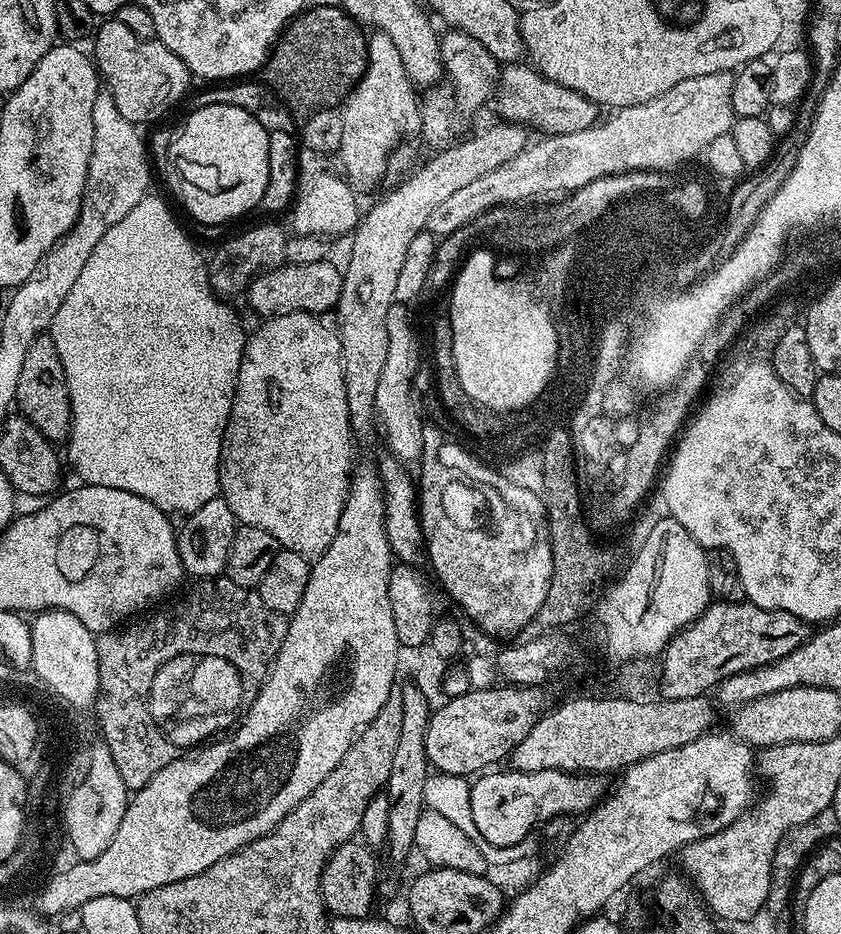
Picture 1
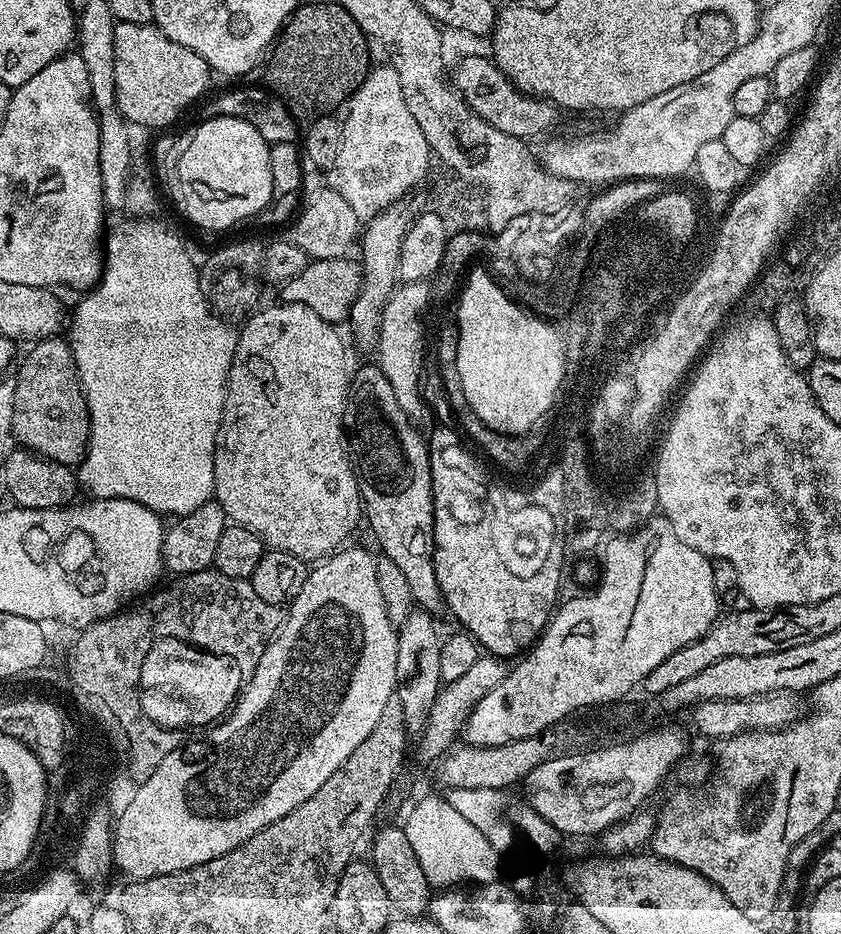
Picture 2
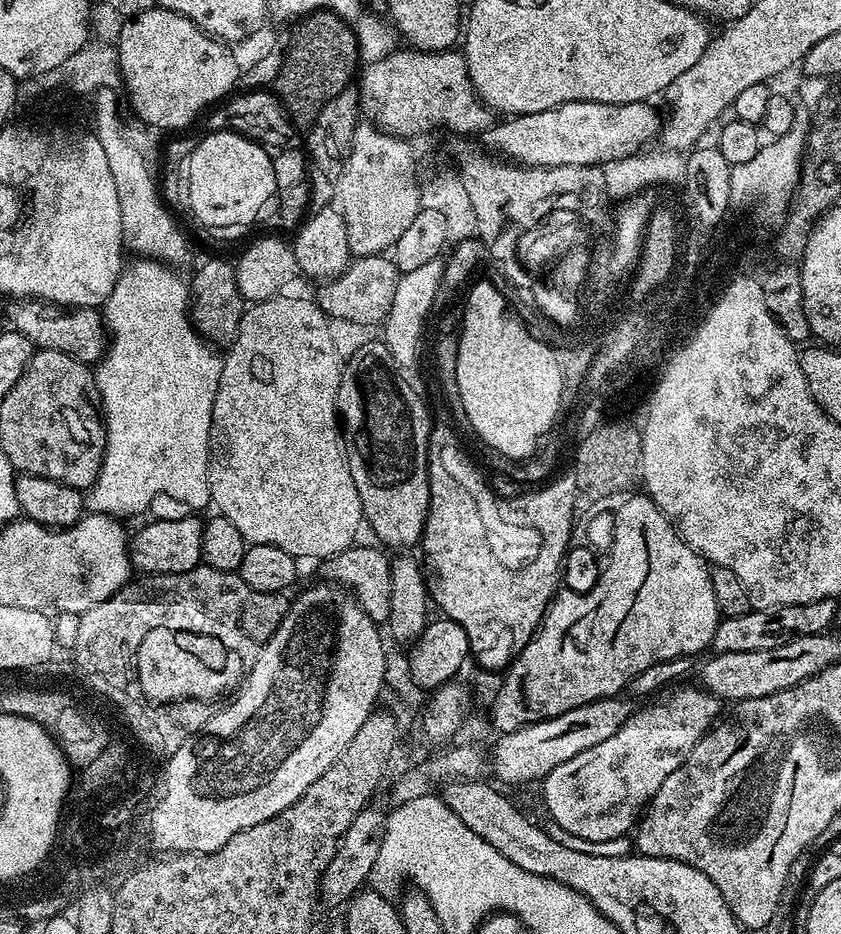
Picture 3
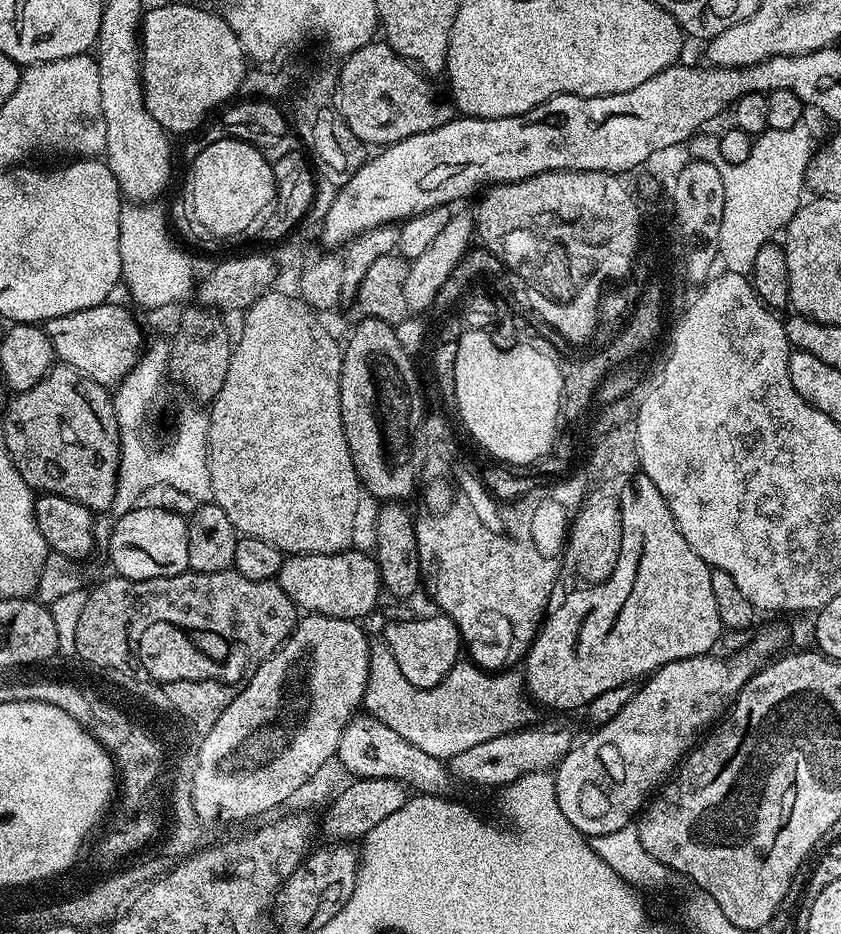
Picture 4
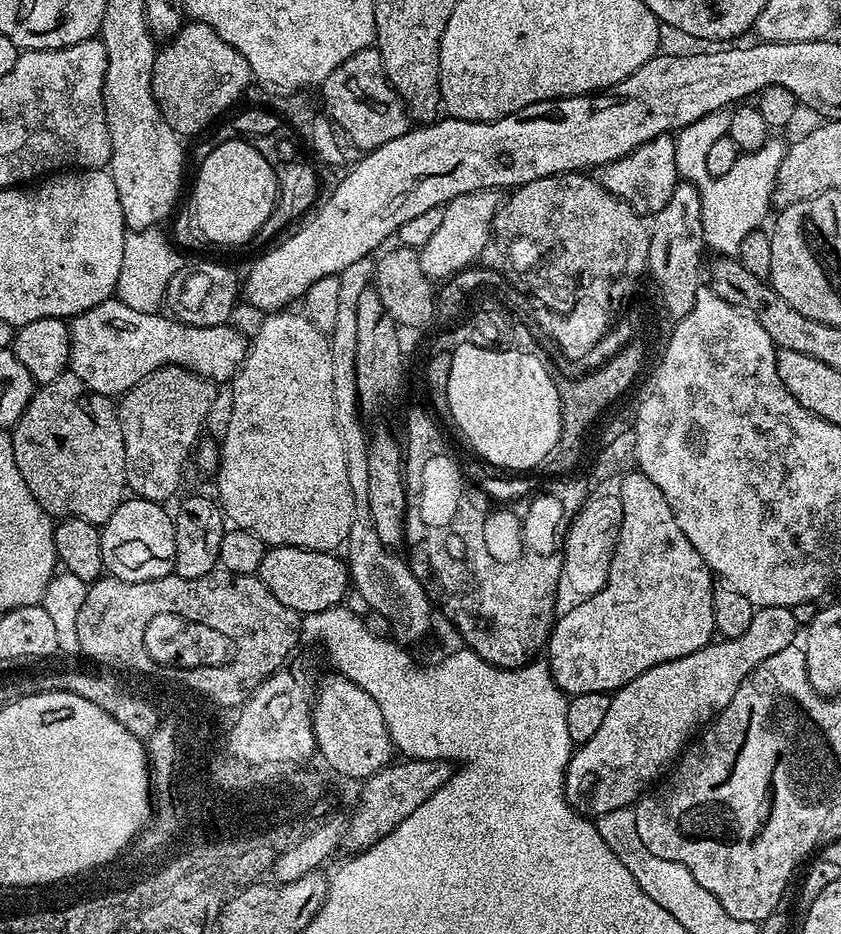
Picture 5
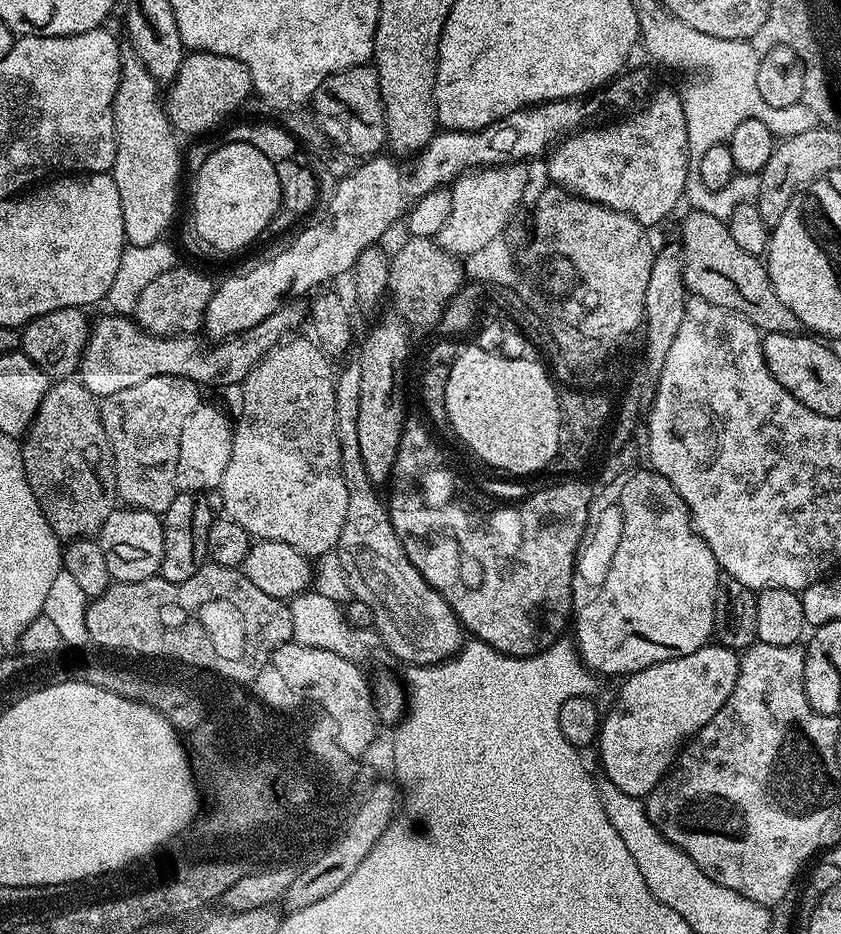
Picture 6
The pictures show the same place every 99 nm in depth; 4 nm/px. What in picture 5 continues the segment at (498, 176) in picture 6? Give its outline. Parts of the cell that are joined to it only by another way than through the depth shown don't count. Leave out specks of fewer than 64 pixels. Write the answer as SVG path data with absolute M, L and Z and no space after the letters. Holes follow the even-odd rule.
M495 191L471 192L454 198L443 207L442 226L426 242L424 248L419 249L420 261L424 275L433 282L443 282L456 272L464 268L471 268L481 259L483 250L493 239L492 223L496 211L500 209L501 197Z

